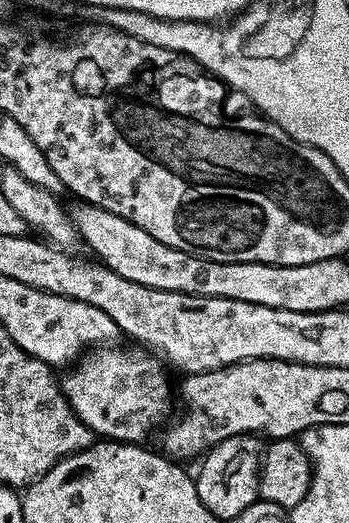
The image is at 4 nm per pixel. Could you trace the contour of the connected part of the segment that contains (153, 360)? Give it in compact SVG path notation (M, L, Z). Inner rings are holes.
M116 348L93 349L79 365L65 373L69 374L62 378L62 389L72 413L92 429L93 435L104 440L140 444L152 426L163 420L172 398L174 402L173 387L172 390L168 387L169 371L156 354L147 349L112 349Z

